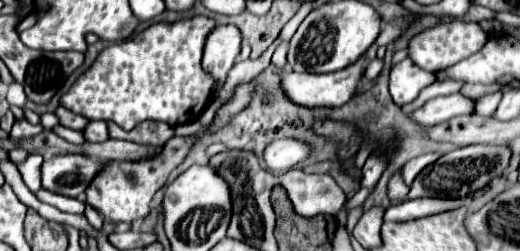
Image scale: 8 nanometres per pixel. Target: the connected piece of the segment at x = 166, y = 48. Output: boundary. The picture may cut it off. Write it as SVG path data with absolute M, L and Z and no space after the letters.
M194 16L188 20L178 20L174 24L152 24L144 32L116 42L100 52L96 62L90 66L88 72L84 72L74 86L60 98L60 104L76 114L86 116L88 120L110 120L116 122L124 130L132 130L136 124L144 120L162 120L170 126L188 124L200 118L202 110L210 102L210 88L212 78L202 70L202 52L206 36L216 28L216 22L212 18Z

